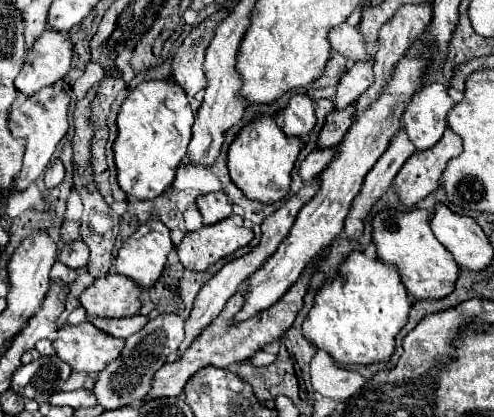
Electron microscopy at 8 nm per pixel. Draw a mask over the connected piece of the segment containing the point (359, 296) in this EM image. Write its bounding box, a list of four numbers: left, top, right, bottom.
[301,251,411,363]

